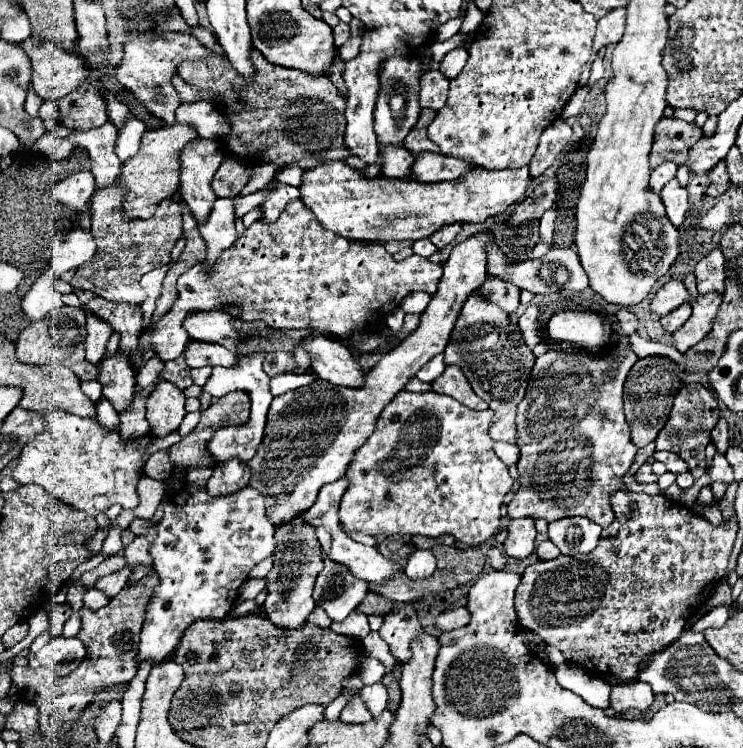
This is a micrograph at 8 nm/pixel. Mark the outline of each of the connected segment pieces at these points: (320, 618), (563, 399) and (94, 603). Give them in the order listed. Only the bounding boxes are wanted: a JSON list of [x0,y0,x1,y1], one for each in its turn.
[[309,607,331,627],[507,337,637,527],[83,589,109,609]]

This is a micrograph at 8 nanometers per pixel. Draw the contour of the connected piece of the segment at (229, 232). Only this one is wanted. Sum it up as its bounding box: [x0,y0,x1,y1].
[199,197,237,265]

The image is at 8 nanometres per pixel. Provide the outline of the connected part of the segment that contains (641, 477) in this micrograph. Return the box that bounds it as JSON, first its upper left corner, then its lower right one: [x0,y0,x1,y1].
[635,463,657,483]

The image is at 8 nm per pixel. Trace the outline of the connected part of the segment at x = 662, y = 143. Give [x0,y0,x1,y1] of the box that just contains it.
[649,117,703,167]

